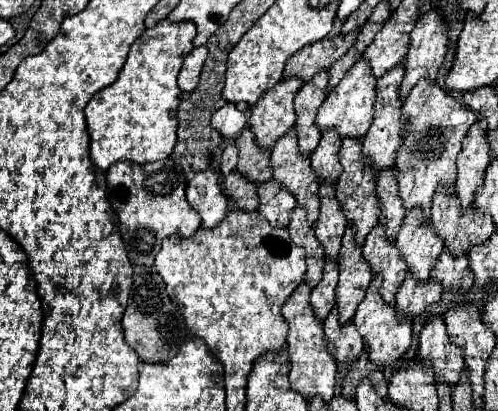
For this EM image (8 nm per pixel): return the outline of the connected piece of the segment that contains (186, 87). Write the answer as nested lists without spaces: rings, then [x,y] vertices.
[[[205,46],[193,48],[193,52],[185,58],[183,68],[181,68],[181,72],[179,72],[179,88],[181,88],[183,92],[195,90],[195,86],[197,86],[197,82],[199,82],[201,68],[203,68],[203,64],[205,64],[205,58],[207,58],[207,48],[205,48]]]

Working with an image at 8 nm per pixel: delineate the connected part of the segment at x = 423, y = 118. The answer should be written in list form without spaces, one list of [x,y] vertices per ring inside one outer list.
[[[417,82],[403,104],[403,114],[407,116],[405,142],[397,150],[397,178],[399,178],[399,194],[407,210],[421,208],[425,216],[431,212],[431,198],[437,184],[443,186],[455,184],[457,174],[457,154],[461,150],[461,140],[465,138],[471,124],[477,120],[477,114],[467,110],[459,100],[455,100],[447,90],[443,90],[437,82]]]

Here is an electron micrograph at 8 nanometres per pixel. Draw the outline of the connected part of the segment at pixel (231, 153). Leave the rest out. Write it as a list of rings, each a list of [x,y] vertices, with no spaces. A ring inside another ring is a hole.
[[[225,148],[223,150],[223,156],[221,156],[221,172],[223,172],[223,176],[227,176],[231,170],[235,170],[237,154],[239,154],[237,148]]]

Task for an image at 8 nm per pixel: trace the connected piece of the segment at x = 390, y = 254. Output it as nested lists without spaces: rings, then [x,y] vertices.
[[[383,220],[367,234],[363,244],[363,256],[369,262],[371,270],[383,276],[381,296],[385,302],[393,302],[397,288],[407,276],[407,266],[403,266],[403,258],[399,258],[399,248],[393,242],[387,242]]]

